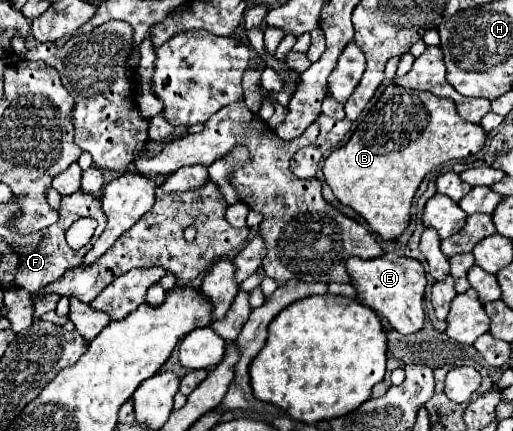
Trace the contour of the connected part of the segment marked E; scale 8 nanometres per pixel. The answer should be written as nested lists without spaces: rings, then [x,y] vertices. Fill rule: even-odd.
[[[385,253],[375,259],[359,259],[349,257],[347,259],[347,271],[351,279],[355,281],[357,297],[381,313],[395,331],[409,335],[423,329],[425,323],[425,309],[423,309],[423,297],[425,297],[425,271],[423,265],[417,259],[401,257],[397,253]]]

